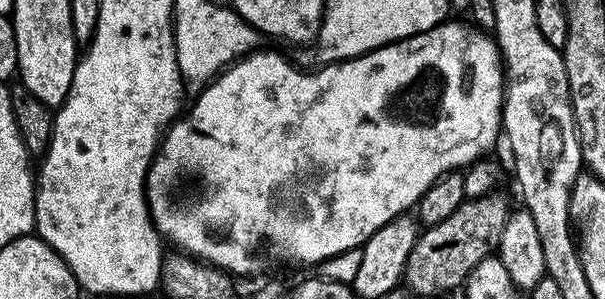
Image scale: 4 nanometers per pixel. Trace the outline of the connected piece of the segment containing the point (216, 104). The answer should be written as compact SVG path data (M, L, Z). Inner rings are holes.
M444 21L444 22L441 22L441 23L438 23L438 25L436 25L436 27L434 27L434 28L433 28L433 29L429 29L429 30L428 30L428 31L426 31L426 32L425 32L425 33L417 33L417 34L416 34L416 35L414 35L414 36L413 36L413 37L409 37L409 38L408 38L408 39L402 39L402 40L401 40L401 41L397 41L397 42L396 42L396 43L386 43L386 44L385 44L385 46L383 46L383 47L379 47L379 48L378 48L378 49L377 49L377 50L376 50L376 51L370 51L370 53L368 53L368 55L358 55L358 57L357 57L357 58L355 58L355 59L344 59L344 60L343 60L343 62L341 62L341 63L328 63L328 64L326 64L326 65L323 65L323 66L320 66L320 67L319 67L319 68L318 68L318 69L319 69L319 70L320 70L320 71L315 71L315 72L313 72L313 73L312 73L312 75L306 75L306 73L305 73L305 72L303 72L303 71L302 71L302 69L301 69L301 68L299 68L299 67L291 67L291 63L290 63L290 61L289 61L289 60L287 60L287 59L286 59L286 57L285 57L285 56L283 56L283 55L278 55L278 53L277 53L277 52L275 52L275 51L263 51L263 50L264 50L264 49L256 49L256 50L254 50L254 51L252 51L252 52L251 52L251 54L250 54L250 55L245 55L245 56L243 56L243 58L242 58L242 59L237 59L237 60L235 60L235 62L234 62L234 63L232 63L232 64L230 64L230 66L228 66L228 67L227 67L227 68L226 68L226 69L223 69L223 70L220 70L220 72L219 72L219 74L218 74L218 75L216 75L216 76L215 76L215 78L214 78L214 79L212 79L212 80L211 80L211 82L210 82L210 83L208 83L208 84L207 84L207 86L206 86L206 87L204 87L204 88L202 88L202 90L200 90L200 91L199 91L199 92L198 92L198 94L196 94L196 95L199 95L199 96L197 96L197 97L196 97L196 99L195 99L195 104L193 104L193 105L192 105L192 107L191 107L191 112L189 112L189 111L190 111L190 107L189 107L189 110L188 110L188 111L187 111L187 112L186 112L186 114L184 114L184 115L183 115L183 116L182 116L182 117L180 117L180 118L178 118L178 119L176 119L176 120L175 120L175 122L174 122L174 123L172 123L172 124L171 124L171 126L170 126L170 127L168 127L168 128L167 128L167 130L166 130L166 132L165 132L165 134L164 134L164 135L163 135L163 136L162 136L162 139L161 139L161 146L160 146L160 148L159 148L159 150L158 150L158 151L156 151L156 153L155 153L155 157L154 157L154 159L152 159L152 161L151 161L151 167L150 167L150 168L149 168L149 169L148 169L148 171L147 171L147 182L146 182L146 184L145 184L145 194L146 194L146 196L147 196L147 211L148 211L148 212L149 212L149 214L150 214L150 215L151 215L151 222L152 222L152 223L153 223L153 224L154 224L154 227L155 227L155 229L156 229L156 231L157 231L157 232L158 232L158 233L159 233L159 235L160 235L160 236L162 236L162 238L163 238L163 239L164 239L164 240L166 240L166 242L167 242L167 243L168 243L168 244L170 244L170 243L169 243L169 242L171 242L171 243L172 243L172 245L173 245L173 246L175 246L175 247L172 247L172 248L174 248L174 250L175 250L175 251L176 251L176 252L179 252L179 253L182 253L182 254L184 254L184 255L190 255L190 256L191 256L191 258L193 258L193 259L197 259L197 260L200 260L200 261L202 261L202 262L205 262L205 263L209 263L209 264L211 264L211 266L213 266L213 267L217 267L217 268L219 268L219 270L220 270L220 271L222 271L222 272L224 272L224 273L226 273L226 274L227 274L227 275L228 275L228 276L231 276L231 277L236 277L236 276L235 276L235 275L259 275L259 274L261 274L261 273L262 273L262 271L267 271L267 270L269 270L269 269L270 269L270 267L271 267L271 263L299 263L299 262L303 262L303 263L312 263L312 265L318 265L318 264L320 264L320 263L323 263L323 262L325 262L325 260L326 260L326 259L329 259L329 258L333 258L333 257L337 257L337 255L338 255L338 254L341 254L341 253L345 253L345 252L346 252L346 251L347 251L347 250L353 250L353 249L355 249L355 248L362 248L362 246L363 246L363 244L364 244L364 243L366 243L366 241L367 241L367 239L368 239L368 238L369 238L369 237L373 237L373 233L377 233L377 229L381 229L381 228L382 228L382 227L383 227L383 226L385 226L385 224L387 224L387 223L388 223L388 222L389 222L389 221L393 221L393 220L394 220L394 219L398 219L398 218L399 218L399 216L400 216L400 215L402 215L402 214L404 214L404 213L407 213L407 212L410 212L410 211L411 211L411 210L412 210L412 208L414 208L414 207L415 207L415 206L416 206L416 204L418 204L418 202L419 202L419 199L420 199L420 197L421 197L421 196L423 196L423 194L424 194L424 193L425 193L425 189L429 189L429 185L433 185L433 184L434 184L434 183L435 183L435 182L436 182L436 181L437 181L437 180L439 180L439 179L440 179L440 178L441 178L441 177L442 177L442 175L448 175L448 173L449 173L449 172L451 172L451 171L457 171L457 170L460 170L460 169L466 169L466 168L468 168L468 167L470 167L470 166L471 166L471 164L472 164L472 163L474 163L474 162L475 162L475 160L476 160L476 159L482 159L482 158L484 158L484 156L486 156L486 155L487 155L487 154L488 154L488 152L487 152L487 150L489 150L489 149L490 149L490 147L491 147L491 146L493 146L493 145L494 145L494 143L495 143L495 142L497 142L497 141L498 141L498 139L499 139L499 142L500 142L500 139L501 139L501 128L502 128L502 126L503 126L503 93L504 93L504 90L505 90L505 68L504 68L504 66L503 66L503 57L502 57L502 55L500 55L500 54L499 54L499 44L498 44L498 42L496 42L496 40L495 40L495 39L494 39L494 38L492 38L492 36L491 36L491 35L490 35L490 34L488 34L488 32L486 32L486 31L484 31L484 30L482 30L482 29L480 29L480 28L479 28L479 27L478 27L478 26L475 26L475 25L470 25L470 26L471 26L471 27L466 27L466 25L465 25L465 24L463 24L463 23L451 23L451 22L452 22L452 21ZM294 199L299 199L299 207L300 207L300 208L299 208L299 207L294 207L294 205L293 205L293 204L291 204L291 202L293 202L293 201L294 201Z

